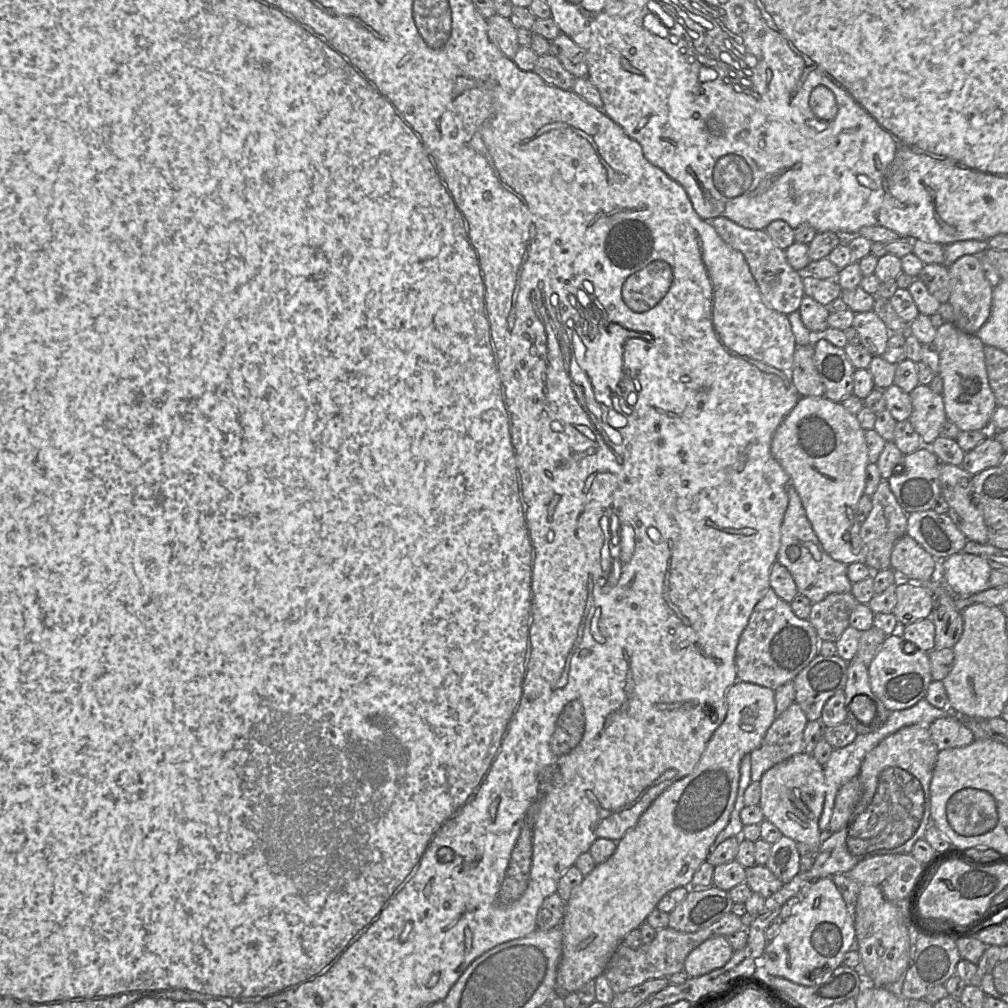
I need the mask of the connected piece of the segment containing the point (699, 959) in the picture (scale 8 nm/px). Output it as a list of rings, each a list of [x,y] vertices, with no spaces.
[[[714,936],[694,948],[686,957],[684,971],[690,977],[699,977],[722,968],[732,957],[734,950],[727,938]]]

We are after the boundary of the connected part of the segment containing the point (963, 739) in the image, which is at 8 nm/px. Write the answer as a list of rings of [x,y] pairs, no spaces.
[[[949,713],[934,720],[929,731],[938,751],[969,745],[975,740],[973,732],[962,722],[962,717]]]

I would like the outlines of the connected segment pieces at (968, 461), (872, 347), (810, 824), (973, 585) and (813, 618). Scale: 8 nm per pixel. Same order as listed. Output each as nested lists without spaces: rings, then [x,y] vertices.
[[[987,431],[987,437],[974,449],[965,453],[961,467],[971,475],[976,475],[988,468],[999,466],[1005,453],[995,433]]]
[[[871,311],[857,313],[853,328],[860,336],[860,344],[873,356],[882,356],[887,347],[890,331],[878,315]]]
[[[801,752],[768,769],[760,781],[761,798],[758,806],[765,820],[773,823],[784,836],[803,842],[817,853],[823,840],[819,818],[823,811],[826,781],[822,765],[811,754]]]
[[[959,552],[944,560],[943,581],[954,596],[970,596],[990,588],[991,571],[985,558]]]
[[[851,592],[833,593],[811,607],[809,622],[821,640],[836,643],[849,625],[849,617],[859,602]]]

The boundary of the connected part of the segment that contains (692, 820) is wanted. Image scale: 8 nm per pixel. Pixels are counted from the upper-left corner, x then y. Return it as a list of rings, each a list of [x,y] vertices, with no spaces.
[[[741,680],[728,688],[726,700],[727,715],[713,733],[694,770],[675,781],[652,802],[637,824],[617,842],[615,852],[584,876],[566,901],[561,922],[562,956],[556,977],[558,995],[576,993],[582,985],[603,975],[625,936],[646,921],[661,898],[675,888],[690,887],[694,873],[707,860],[716,837],[727,826],[738,793],[741,760],[760,746],[776,718],[776,703],[775,691],[771,688]]]

